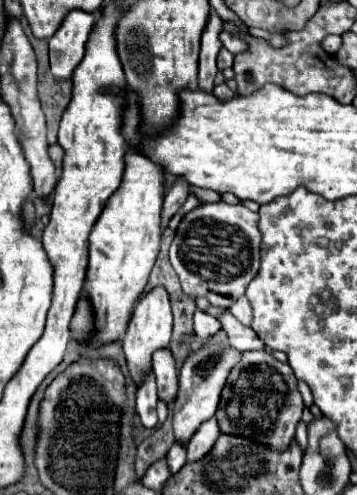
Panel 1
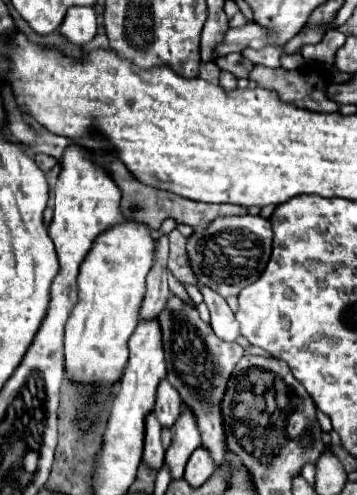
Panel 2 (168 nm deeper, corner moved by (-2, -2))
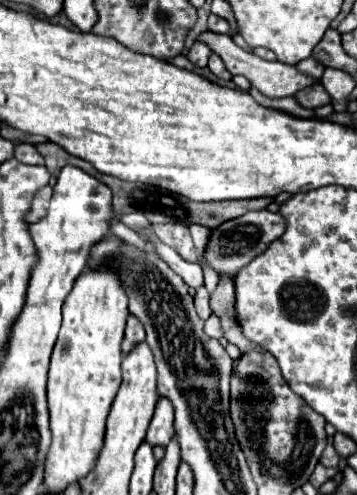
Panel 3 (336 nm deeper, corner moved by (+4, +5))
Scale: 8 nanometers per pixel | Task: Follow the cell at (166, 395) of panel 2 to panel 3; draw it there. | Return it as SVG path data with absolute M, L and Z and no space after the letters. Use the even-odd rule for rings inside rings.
M159 398L145 440L151 446L165 448L169 444L169 440L173 438L173 434L175 434L175 428L173 428L173 406L171 406L169 400Z

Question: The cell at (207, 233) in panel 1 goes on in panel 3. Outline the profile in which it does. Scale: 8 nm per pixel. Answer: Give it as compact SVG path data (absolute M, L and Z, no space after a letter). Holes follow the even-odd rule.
M259 210L259 212L247 212L235 220L229 220L225 224L221 224L219 228L213 230L209 244L207 244L207 252L205 252L205 260L209 266L213 266L219 274L229 274L235 276L245 264L249 264L255 256L259 256L273 240L277 240L283 232L285 232L287 224L285 218L281 214L269 212L269 210Z

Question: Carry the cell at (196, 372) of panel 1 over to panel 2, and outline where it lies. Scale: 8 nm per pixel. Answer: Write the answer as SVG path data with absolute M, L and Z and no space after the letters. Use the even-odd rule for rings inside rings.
M183 405L179 419L173 423L171 435L173 439L169 449L165 451L165 463L169 465L173 479L181 479L187 459L201 445L199 425L195 425L195 415L191 415L187 405Z

